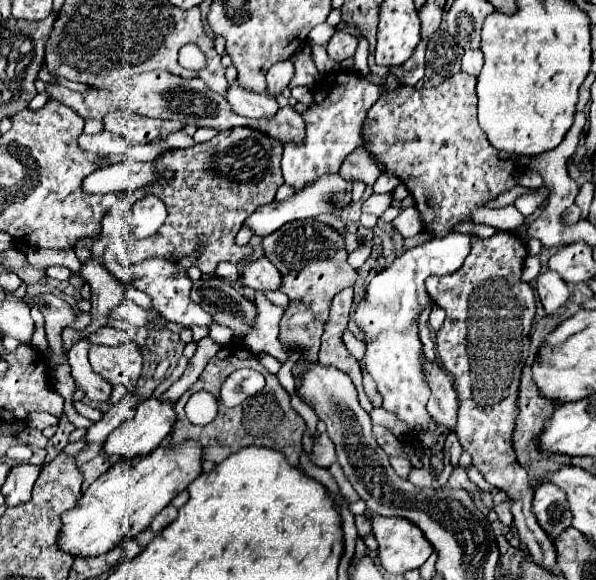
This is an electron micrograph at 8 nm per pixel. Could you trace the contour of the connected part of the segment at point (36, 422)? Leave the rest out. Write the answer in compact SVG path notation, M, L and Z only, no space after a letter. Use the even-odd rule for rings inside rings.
M33 412L26 419L26 423L28 427L32 427L39 431L49 426L58 425L59 423L58 421L59 421L58 418L56 418L55 416L52 416L51 414L45 413L45 412L41 412L41 413Z

